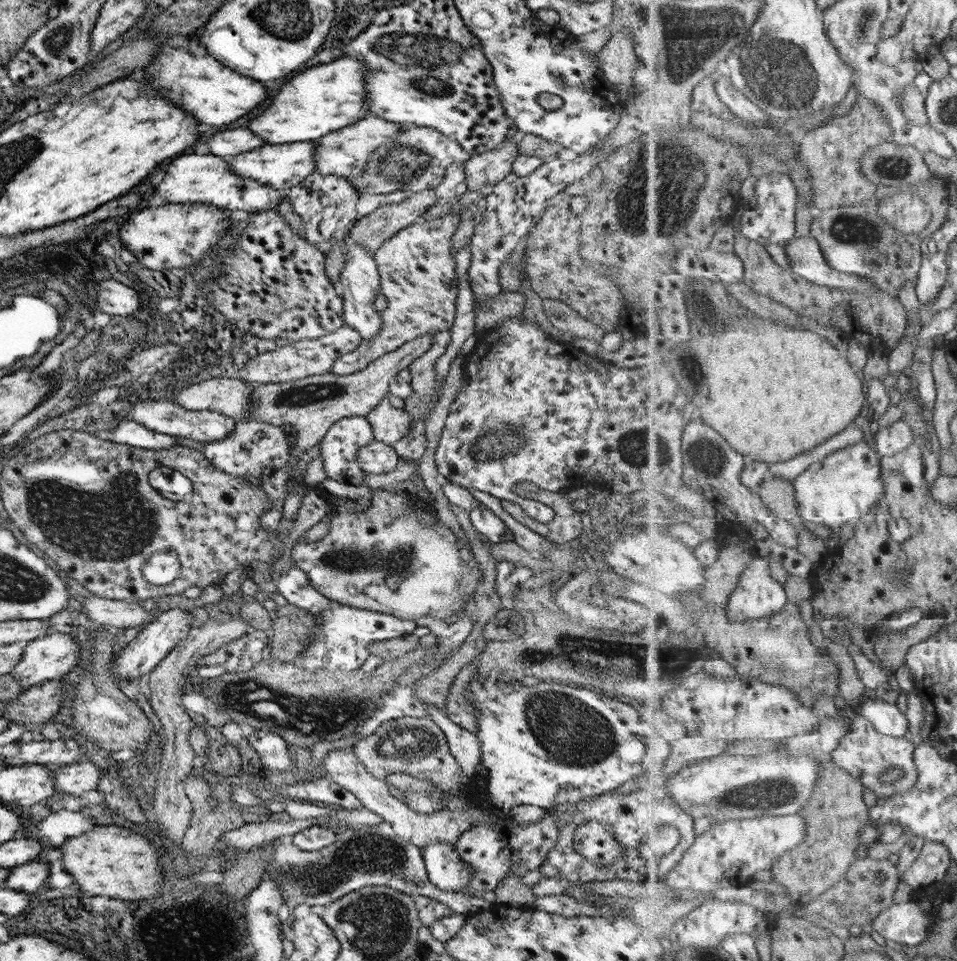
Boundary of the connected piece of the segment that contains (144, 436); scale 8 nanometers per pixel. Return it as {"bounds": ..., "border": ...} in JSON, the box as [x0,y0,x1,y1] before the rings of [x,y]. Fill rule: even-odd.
{"bounds":[100,418,178,450],"border":[[[124,418],[112,430],[100,435],[106,441],[151,450],[167,450],[178,444],[175,437],[147,430],[147,428],[135,424],[129,418]]]}

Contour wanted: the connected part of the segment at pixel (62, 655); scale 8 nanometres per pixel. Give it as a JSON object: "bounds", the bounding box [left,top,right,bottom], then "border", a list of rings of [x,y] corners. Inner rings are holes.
{"bounds":[9,633,79,688],"border":[[[65,633],[43,635],[24,644],[19,662],[9,674],[27,688],[53,679],[63,679],[79,662],[79,642]]]}

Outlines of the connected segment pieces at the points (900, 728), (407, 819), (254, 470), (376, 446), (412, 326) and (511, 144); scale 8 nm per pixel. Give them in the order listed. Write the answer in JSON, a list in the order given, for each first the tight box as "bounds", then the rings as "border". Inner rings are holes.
[{"bounds":[859,698,909,737],"border":[[[876,698],[865,699],[859,714],[866,716],[880,734],[893,737],[905,736],[909,732],[909,720],[897,706]]]},{"bounds":[324,750,489,849],"border":[[[333,750],[329,756],[325,756],[325,761],[326,768],[324,774],[326,778],[329,778],[333,783],[353,794],[364,809],[379,815],[379,817],[393,829],[395,836],[398,836],[401,840],[419,849],[427,846],[428,842],[454,844],[458,836],[463,831],[467,831],[467,828],[473,823],[472,817],[479,819],[482,816],[489,816],[488,806],[479,808],[471,805],[467,811],[455,812],[455,810],[453,810],[453,812],[451,812],[451,810],[445,809],[441,812],[421,814],[421,816],[419,816],[393,797],[388,792],[382,780],[369,776],[359,760],[353,756],[351,750]]]},{"bounds":[203,421,291,531],"border":[[[238,421],[231,434],[221,440],[206,442],[203,448],[204,457],[220,471],[241,477],[252,485],[266,491],[270,506],[260,516],[260,523],[268,531],[276,531],[281,519],[282,499],[287,494],[288,474],[284,464],[290,459],[291,445],[279,426],[263,421]]]},{"bounds":[357,440,399,474],"border":[[[374,440],[357,451],[359,468],[369,474],[383,474],[390,472],[399,461],[392,446]]]},{"bounds":[329,212,460,374],"border":[[[454,212],[431,220],[416,220],[392,234],[375,251],[372,256],[380,281],[379,294],[384,296],[387,304],[385,310],[379,312],[381,328],[375,337],[359,342],[355,350],[334,360],[329,370],[331,374],[353,374],[363,370],[374,358],[399,349],[421,335],[435,335],[440,331],[451,330],[459,276],[455,273],[450,242],[459,223],[460,217]]]},{"bounds":[464,129,524,192],"border":[[[519,129],[514,134],[514,138],[504,140],[500,146],[481,154],[472,155],[469,160],[464,162],[464,183],[466,190],[471,192],[491,188],[497,184],[502,178],[507,176],[507,173],[512,170],[511,163],[514,156],[517,154],[517,142],[524,135]]]}]

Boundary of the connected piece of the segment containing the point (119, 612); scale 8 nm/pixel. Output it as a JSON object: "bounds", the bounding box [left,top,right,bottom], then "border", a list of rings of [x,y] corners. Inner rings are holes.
{"bounds":[83,595,149,630],"border":[[[90,595],[85,599],[83,612],[96,625],[106,625],[114,630],[133,628],[149,622],[149,612],[136,600],[108,599]]]}

